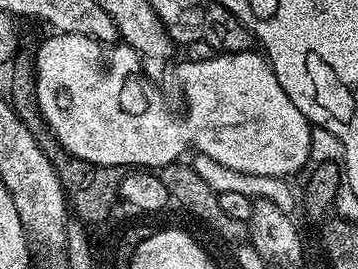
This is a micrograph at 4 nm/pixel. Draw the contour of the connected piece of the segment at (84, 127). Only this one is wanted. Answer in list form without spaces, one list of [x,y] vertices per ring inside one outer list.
[[[55,33],[39,49],[39,54],[34,54],[33,68],[35,70],[35,98],[39,104],[39,114],[43,117],[43,122],[47,124],[50,136],[55,136],[63,144],[64,154],[76,157],[82,161],[88,161],[94,165],[118,165],[120,167],[146,167],[148,170],[155,171],[165,165],[176,164],[179,157],[186,149],[191,149],[195,153],[204,153],[209,158],[224,164],[226,168],[231,168],[246,175],[248,178],[290,178],[290,173],[295,173],[303,164],[311,161],[311,134],[313,126],[307,117],[299,110],[297,103],[285,95],[277,75],[273,71],[271,62],[267,60],[262,52],[244,51],[241,53],[220,52],[215,57],[207,57],[204,61],[187,61],[180,67],[179,73],[183,76],[183,101],[187,106],[183,109],[183,117],[173,110],[167,109],[163,102],[163,93],[154,85],[152,78],[148,76],[143,67],[143,62],[139,52],[131,48],[126,43],[119,43],[116,49],[111,49],[106,53],[104,46],[93,37],[77,35],[76,33]]]

